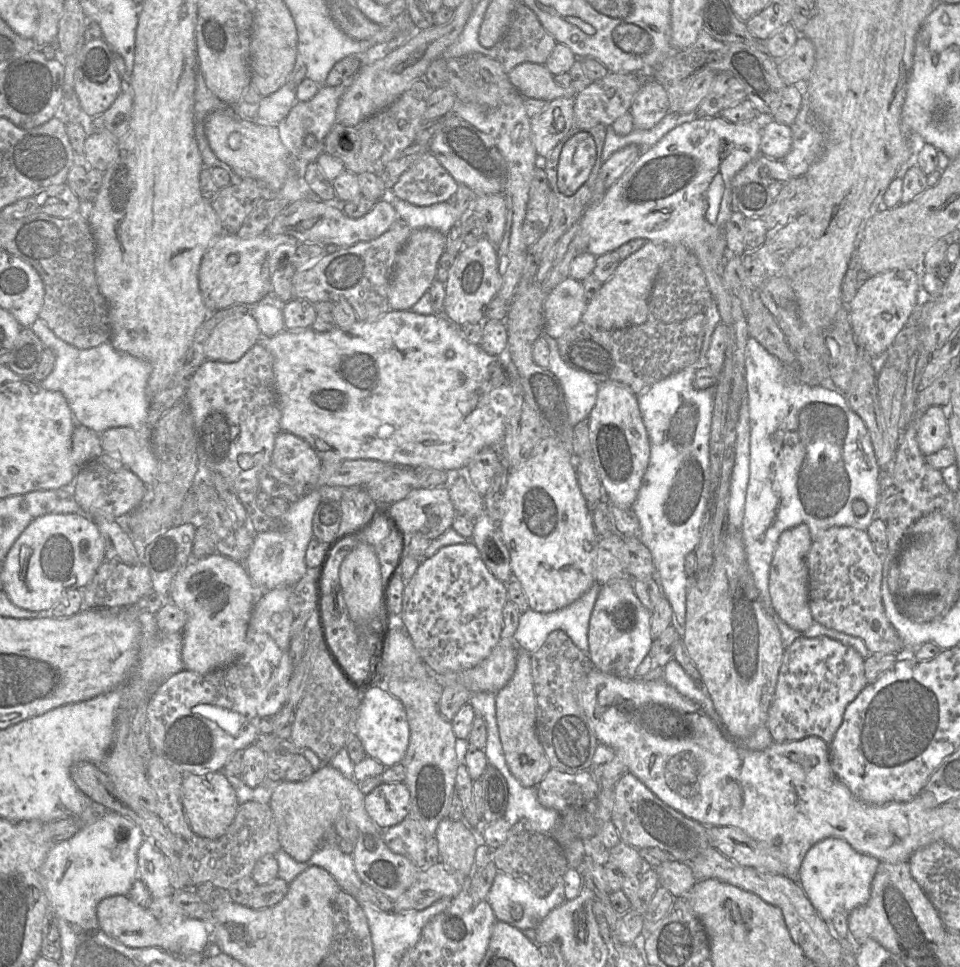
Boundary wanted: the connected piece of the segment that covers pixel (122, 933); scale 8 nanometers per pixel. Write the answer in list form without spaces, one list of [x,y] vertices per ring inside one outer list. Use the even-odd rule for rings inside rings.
[[[128,895],[102,899],[96,914],[101,929],[123,945],[167,950],[163,943],[163,930],[155,916],[148,908],[134,903]]]

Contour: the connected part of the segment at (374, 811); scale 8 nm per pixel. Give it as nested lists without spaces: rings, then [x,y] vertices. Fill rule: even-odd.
[[[404,782],[381,783],[365,795],[364,807],[380,828],[391,827],[409,816],[410,792]]]

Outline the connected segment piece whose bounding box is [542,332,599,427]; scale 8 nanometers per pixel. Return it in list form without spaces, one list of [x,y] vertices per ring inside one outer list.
[[[544,332],[542,336],[550,349],[550,362],[547,368],[562,384],[569,421],[575,427],[580,421],[589,418],[596,404],[599,382],[568,366],[559,353],[557,340]]]

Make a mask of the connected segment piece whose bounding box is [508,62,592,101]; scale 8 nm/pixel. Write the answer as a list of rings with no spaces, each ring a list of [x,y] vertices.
[[[525,62],[508,73],[511,84],[519,91],[524,98],[536,98],[545,101],[552,101],[560,97],[575,97],[576,94],[590,83],[574,82],[569,87],[560,87],[554,81],[554,75],[544,64]]]

